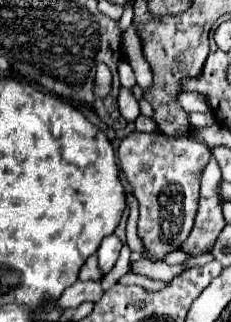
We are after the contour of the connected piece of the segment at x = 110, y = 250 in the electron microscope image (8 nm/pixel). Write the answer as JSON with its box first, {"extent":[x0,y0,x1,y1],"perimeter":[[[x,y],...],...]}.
{"extent":[97,235,121,273],"perimeter":[[[109,235],[103,239],[101,247],[97,249],[97,259],[99,259],[99,269],[103,273],[109,273],[119,257],[119,251],[121,251],[121,241],[117,239],[117,235]]]}

